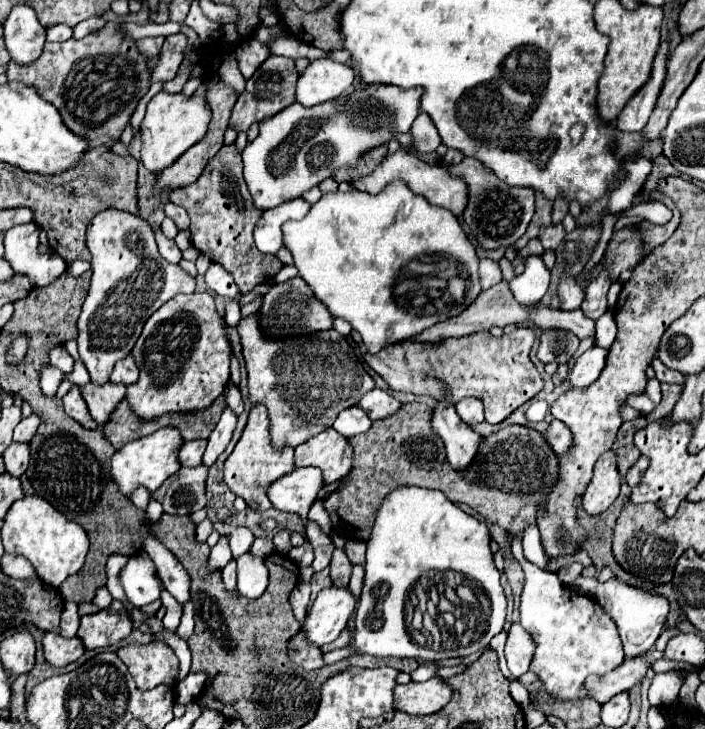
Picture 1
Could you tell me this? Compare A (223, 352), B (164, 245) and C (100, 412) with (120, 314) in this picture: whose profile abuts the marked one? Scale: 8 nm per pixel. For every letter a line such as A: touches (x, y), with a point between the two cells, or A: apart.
A: touches (141, 331)
B: touches (161, 255)
C: touches (99, 384)

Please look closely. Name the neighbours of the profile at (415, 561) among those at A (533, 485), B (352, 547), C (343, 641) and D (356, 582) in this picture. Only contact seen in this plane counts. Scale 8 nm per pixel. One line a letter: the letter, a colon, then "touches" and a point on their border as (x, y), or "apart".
A: touches (402, 486)
B: touches (365, 552)
C: touches (339, 648)
D: touches (363, 580)

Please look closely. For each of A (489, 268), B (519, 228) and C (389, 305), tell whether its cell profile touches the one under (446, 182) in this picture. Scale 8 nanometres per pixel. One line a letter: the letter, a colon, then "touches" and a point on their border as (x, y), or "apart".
A: apart
B: touches (464, 183)
C: touches (411, 192)

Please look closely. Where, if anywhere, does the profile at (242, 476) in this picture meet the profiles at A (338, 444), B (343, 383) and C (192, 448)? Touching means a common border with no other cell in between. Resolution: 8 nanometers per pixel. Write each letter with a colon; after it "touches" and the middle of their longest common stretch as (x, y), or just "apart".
A: touches (293, 458)
B: touches (268, 429)
C: apart

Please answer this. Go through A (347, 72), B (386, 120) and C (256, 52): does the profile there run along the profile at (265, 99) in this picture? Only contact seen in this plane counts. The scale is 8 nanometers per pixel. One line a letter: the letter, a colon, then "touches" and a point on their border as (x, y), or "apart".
A: touches (295, 87)
B: touches (276, 113)
C: touches (258, 67)

